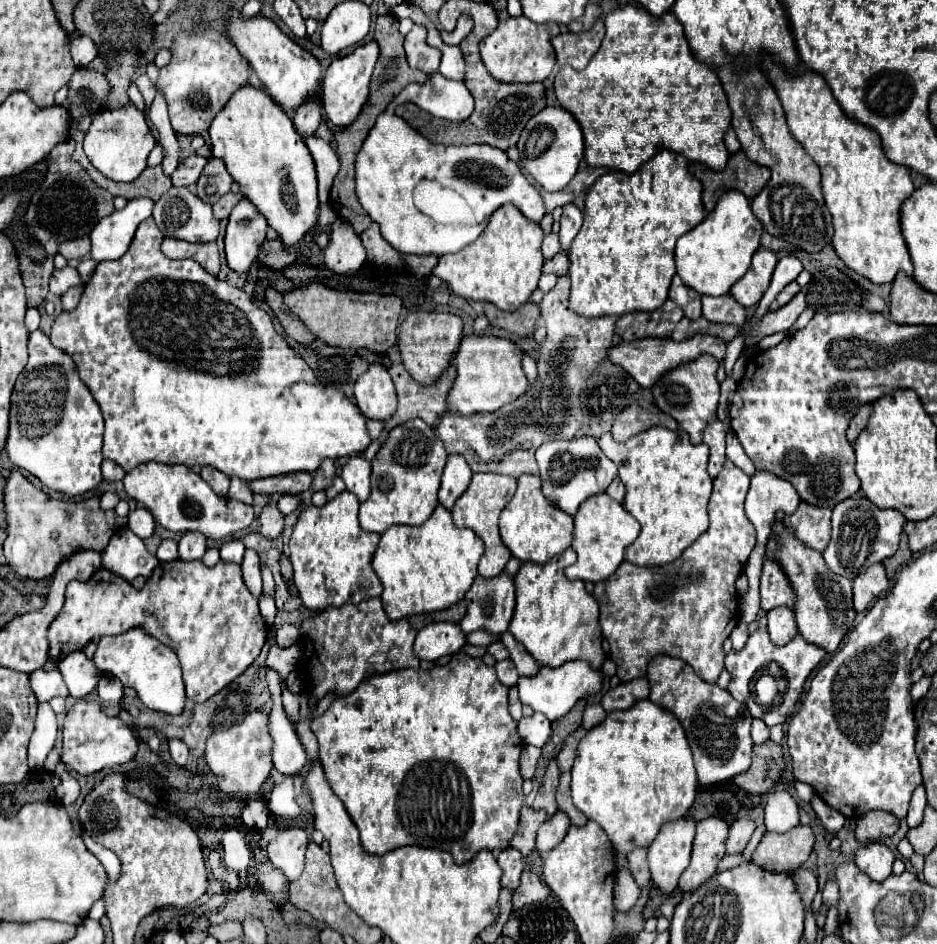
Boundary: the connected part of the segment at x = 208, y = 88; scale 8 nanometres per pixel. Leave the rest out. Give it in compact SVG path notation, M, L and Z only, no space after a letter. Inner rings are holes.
M215 30L179 32L173 38L173 44L171 44L169 50L171 50L171 60L165 68L159 70L157 88L163 94L163 98L167 100L171 126L177 134L183 134L183 136L203 134L205 130L209 130L215 114L227 104L227 100L239 90L239 86L249 86L251 84L251 80L249 80L249 62L239 54L235 44L227 36L223 36L221 32L215 32Z

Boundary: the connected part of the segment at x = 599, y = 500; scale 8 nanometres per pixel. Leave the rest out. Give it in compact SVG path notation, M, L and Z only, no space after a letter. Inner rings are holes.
M605 492L587 498L579 506L579 512L575 514L575 532L573 532L571 548L577 552L577 562L571 564L565 570L565 574L569 578L589 580L589 582L599 582L603 578L609 578L623 562L627 546L631 546L637 540L639 530L641 530L639 522L635 522L635 518L631 518L631 514L627 514L627 510L619 502L609 498Z

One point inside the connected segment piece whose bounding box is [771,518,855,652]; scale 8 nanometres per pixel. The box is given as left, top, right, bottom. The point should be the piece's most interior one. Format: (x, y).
(824, 612)

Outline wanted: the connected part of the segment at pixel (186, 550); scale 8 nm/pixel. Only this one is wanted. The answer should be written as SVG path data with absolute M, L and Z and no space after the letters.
M185 532L179 540L179 558L181 560L201 560L205 554L207 544L201 532Z

